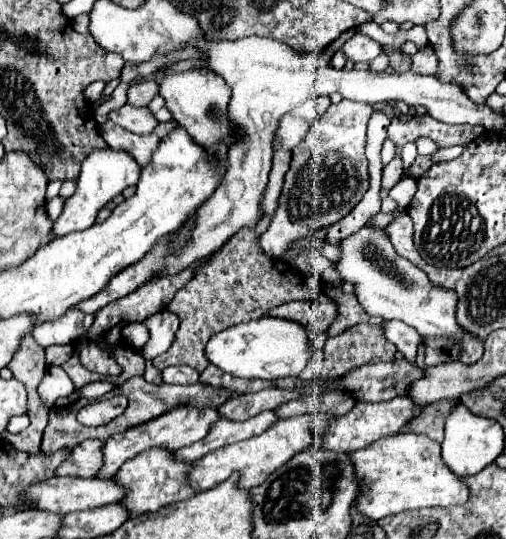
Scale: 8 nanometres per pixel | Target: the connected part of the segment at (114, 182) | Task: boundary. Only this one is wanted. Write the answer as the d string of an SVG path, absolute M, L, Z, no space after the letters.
M105 148L105 150L93 150L93 154L89 154L89 158L85 158L79 180L77 180L77 192L67 198L63 214L55 220L55 232L65 236L73 230L83 230L93 226L97 212L109 202L113 200L117 194L121 194L127 186L137 184L141 174L141 166L135 162L135 158L125 152L125 150L113 150L113 148Z

